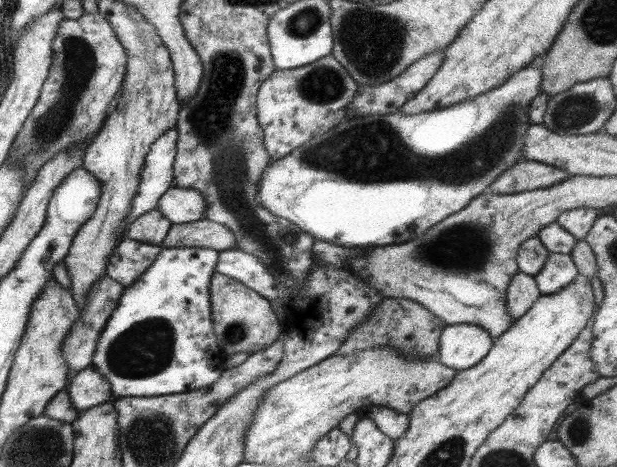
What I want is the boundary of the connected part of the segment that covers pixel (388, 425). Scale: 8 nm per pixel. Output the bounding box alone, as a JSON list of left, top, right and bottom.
[358,405,408,440]

